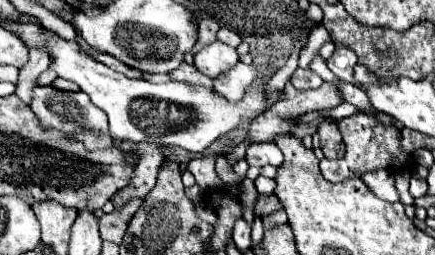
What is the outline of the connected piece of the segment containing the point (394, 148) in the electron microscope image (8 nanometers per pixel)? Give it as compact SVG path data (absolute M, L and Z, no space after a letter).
M355 114L355 116L343 118L337 122L337 126L339 126L339 132L343 134L343 142L347 146L347 152L343 158L337 160L329 160L325 157L320 160L319 167L326 180L339 182L339 180L347 180L351 176L359 178L371 170L389 168L389 164L393 166L393 170L409 170L413 166L411 156L403 154L399 150L401 132L395 126L383 124L375 116L369 116L369 114Z

